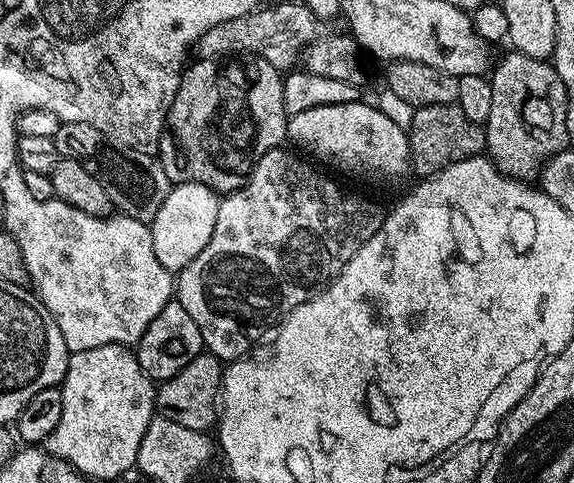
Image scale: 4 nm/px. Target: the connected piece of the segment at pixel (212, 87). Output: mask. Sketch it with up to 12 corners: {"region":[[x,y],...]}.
{"region":[[263,56],[198,60],[162,133],[172,182],[229,194],[288,136]]}

